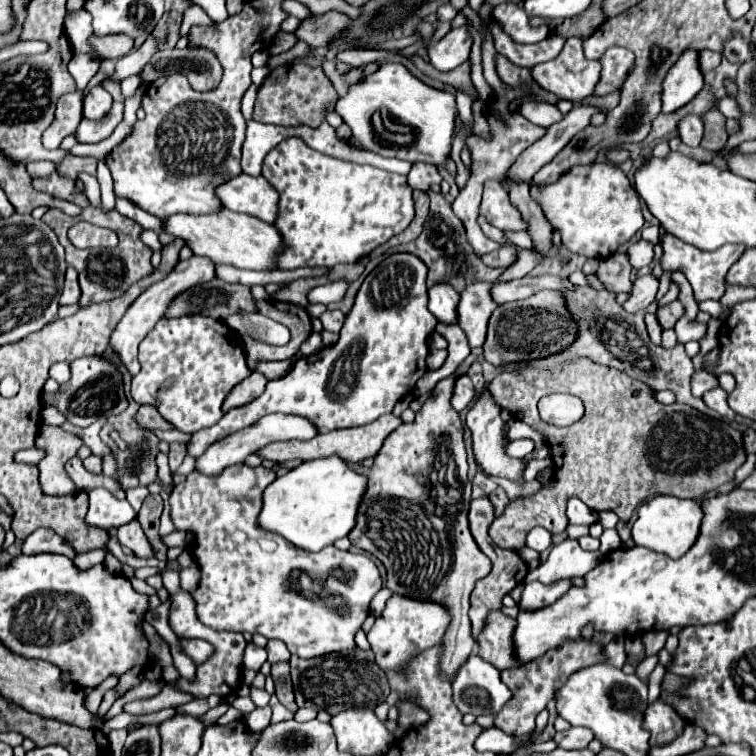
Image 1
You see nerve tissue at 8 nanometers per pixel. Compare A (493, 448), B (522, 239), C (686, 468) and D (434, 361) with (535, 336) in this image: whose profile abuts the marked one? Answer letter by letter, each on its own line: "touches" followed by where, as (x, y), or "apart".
A: apart
B: apart
C: touches (515, 362)
D: apart

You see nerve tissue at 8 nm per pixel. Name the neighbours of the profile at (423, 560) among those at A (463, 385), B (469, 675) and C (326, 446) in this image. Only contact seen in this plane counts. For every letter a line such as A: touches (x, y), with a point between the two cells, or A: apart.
A: touches (451, 395)
B: touches (460, 666)
C: touches (387, 437)

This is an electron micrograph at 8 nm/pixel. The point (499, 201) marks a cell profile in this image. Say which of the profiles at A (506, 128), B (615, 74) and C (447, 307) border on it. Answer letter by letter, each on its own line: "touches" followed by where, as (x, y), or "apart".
A: touches (482, 192)
B: apart
C: apart

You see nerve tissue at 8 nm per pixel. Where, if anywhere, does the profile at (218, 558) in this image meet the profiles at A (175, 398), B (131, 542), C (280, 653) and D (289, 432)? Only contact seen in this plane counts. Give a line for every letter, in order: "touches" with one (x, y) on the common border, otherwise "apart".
A: apart
B: apart
C: touches (283, 644)
D: touches (219, 473)

